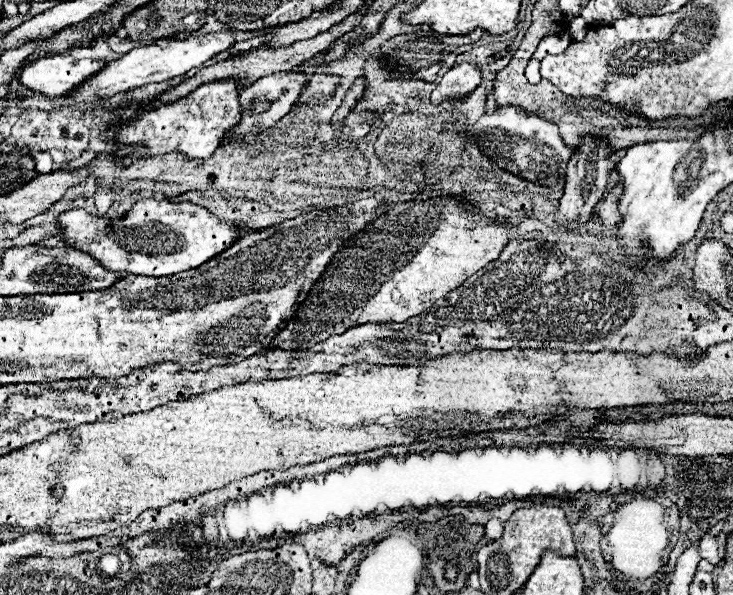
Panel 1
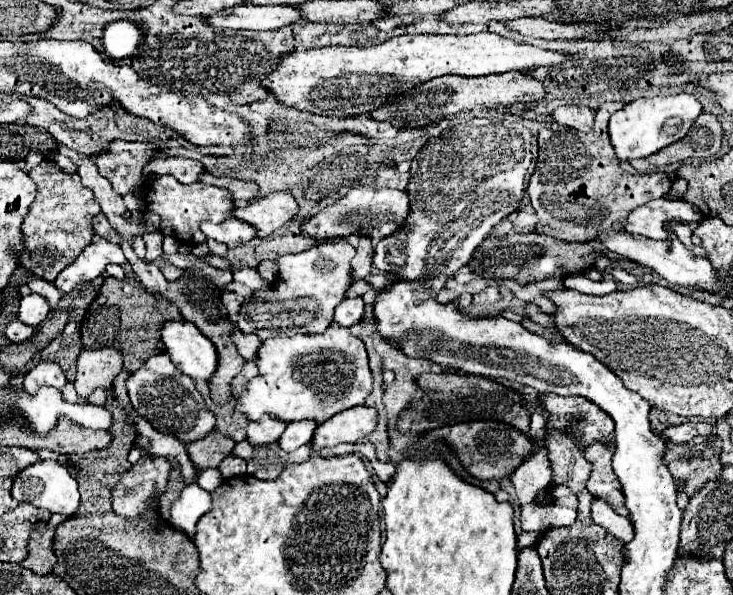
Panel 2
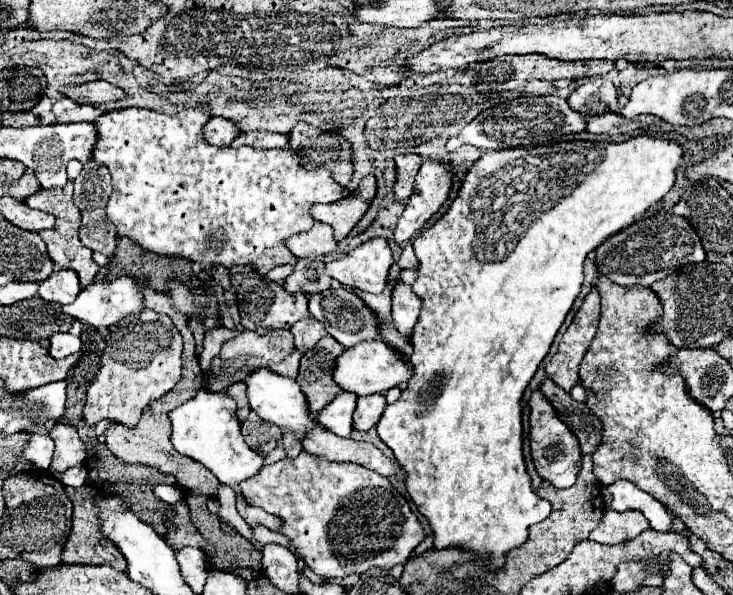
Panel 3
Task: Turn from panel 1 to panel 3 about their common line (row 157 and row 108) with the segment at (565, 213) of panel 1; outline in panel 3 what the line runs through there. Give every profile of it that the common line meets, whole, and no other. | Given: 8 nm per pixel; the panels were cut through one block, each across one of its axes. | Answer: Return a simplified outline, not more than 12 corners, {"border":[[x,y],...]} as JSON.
{"border":[[608,80],[578,86],[568,104],[584,116],[616,110]]}

